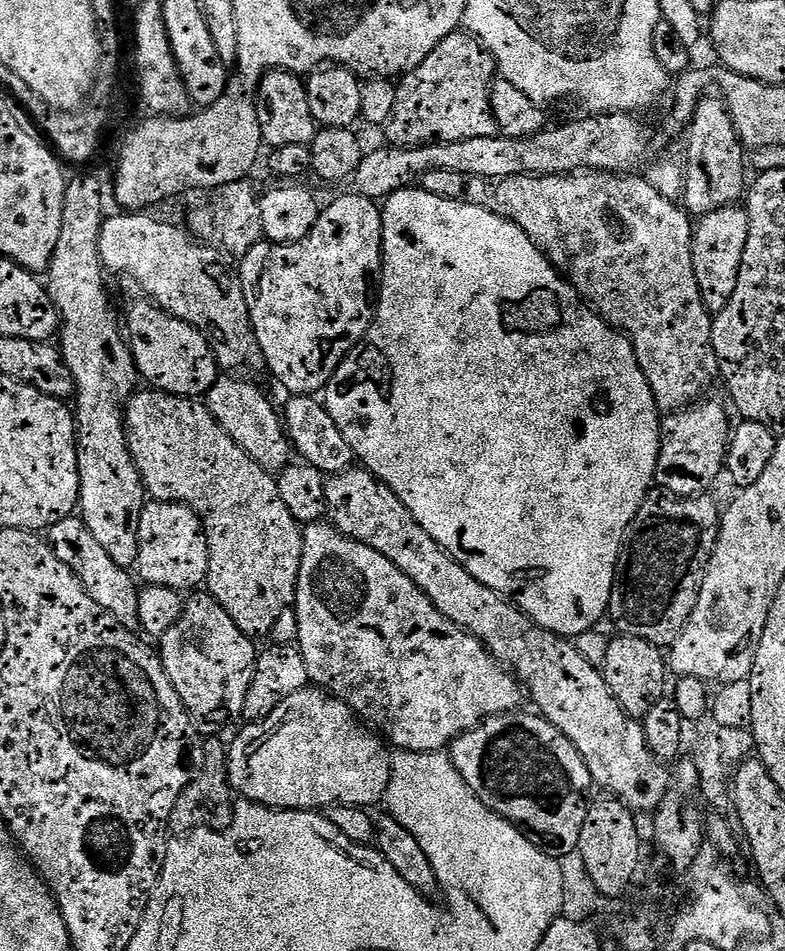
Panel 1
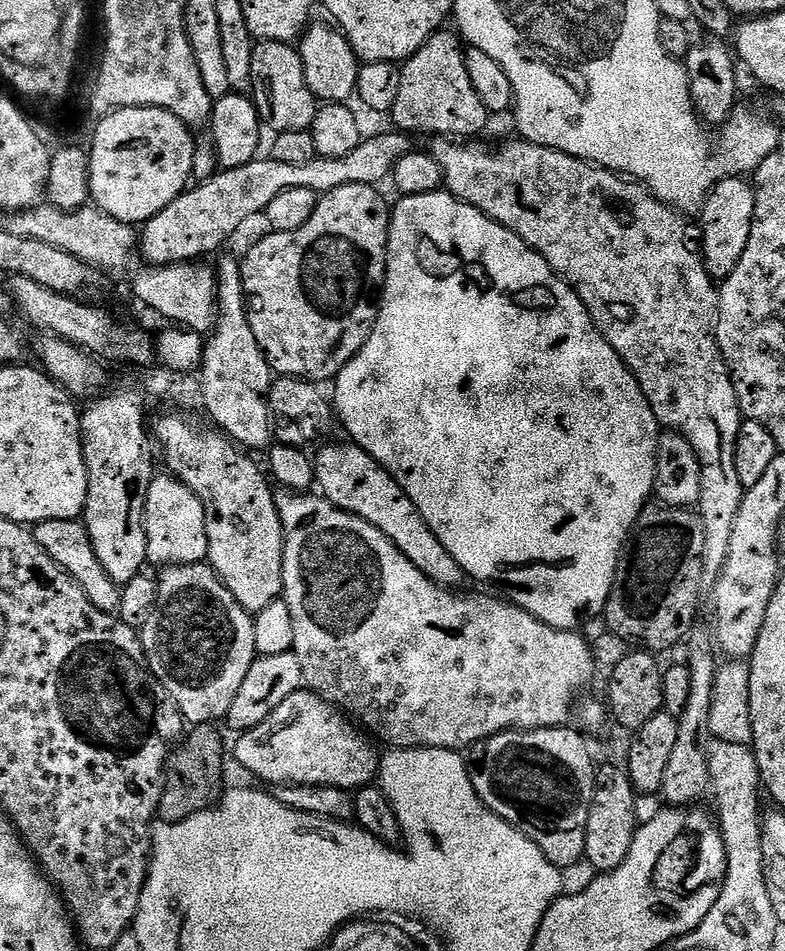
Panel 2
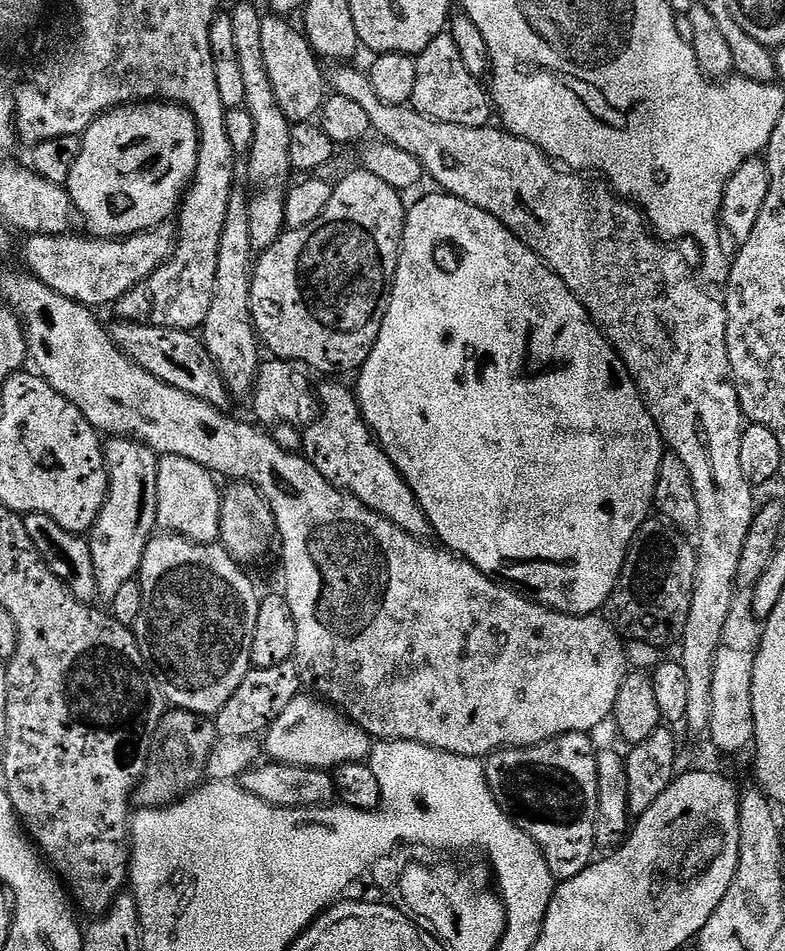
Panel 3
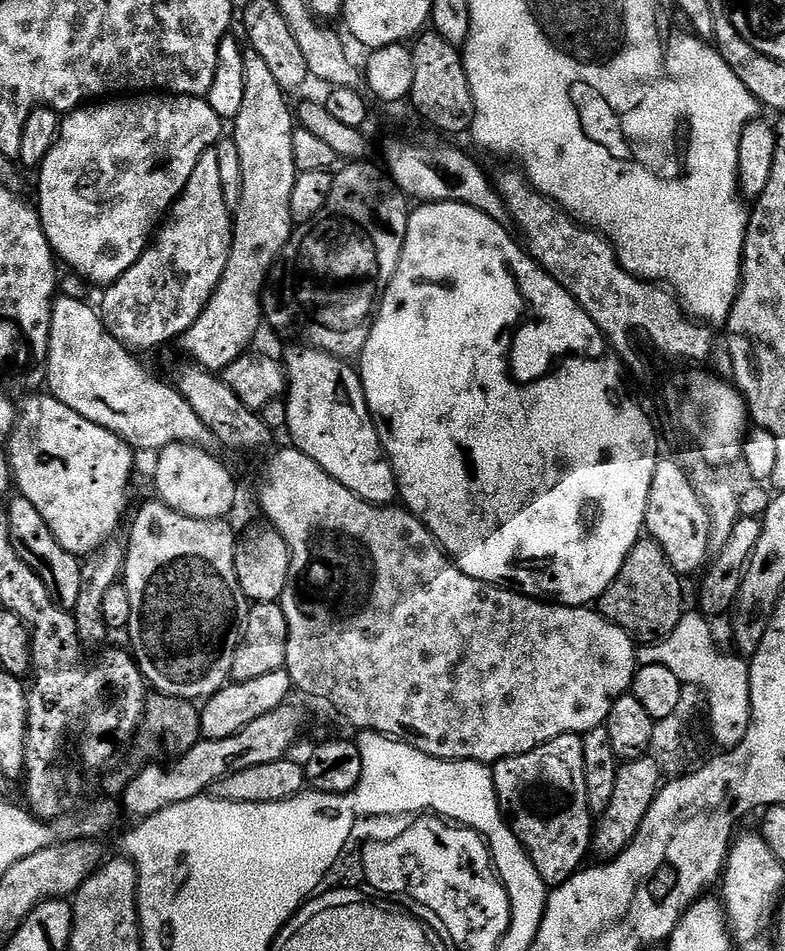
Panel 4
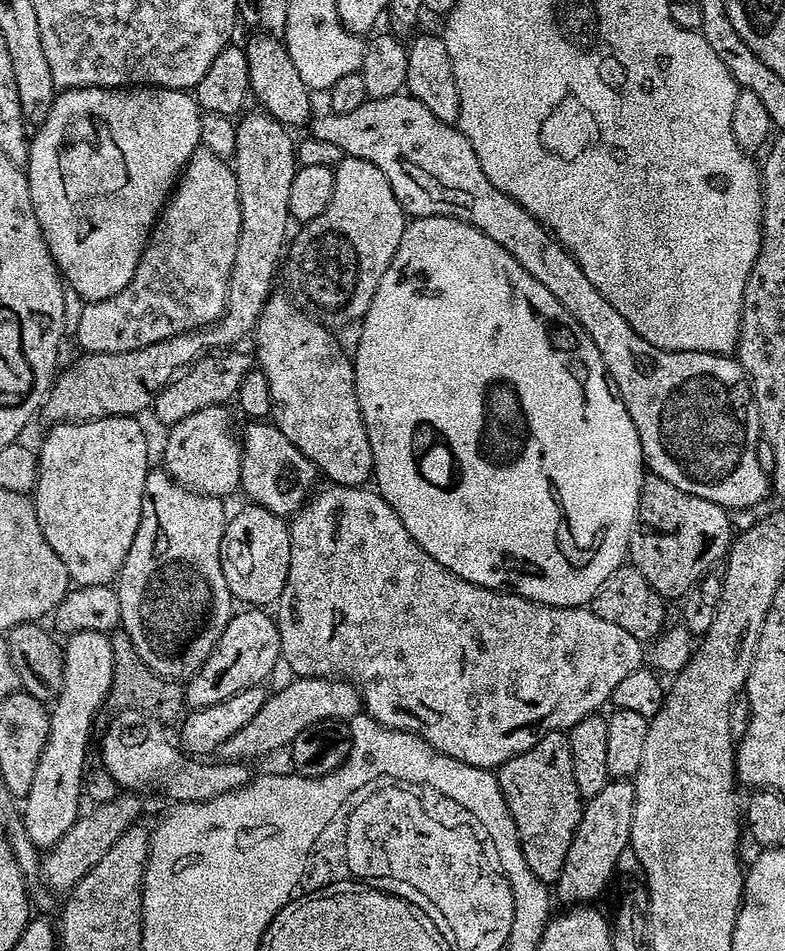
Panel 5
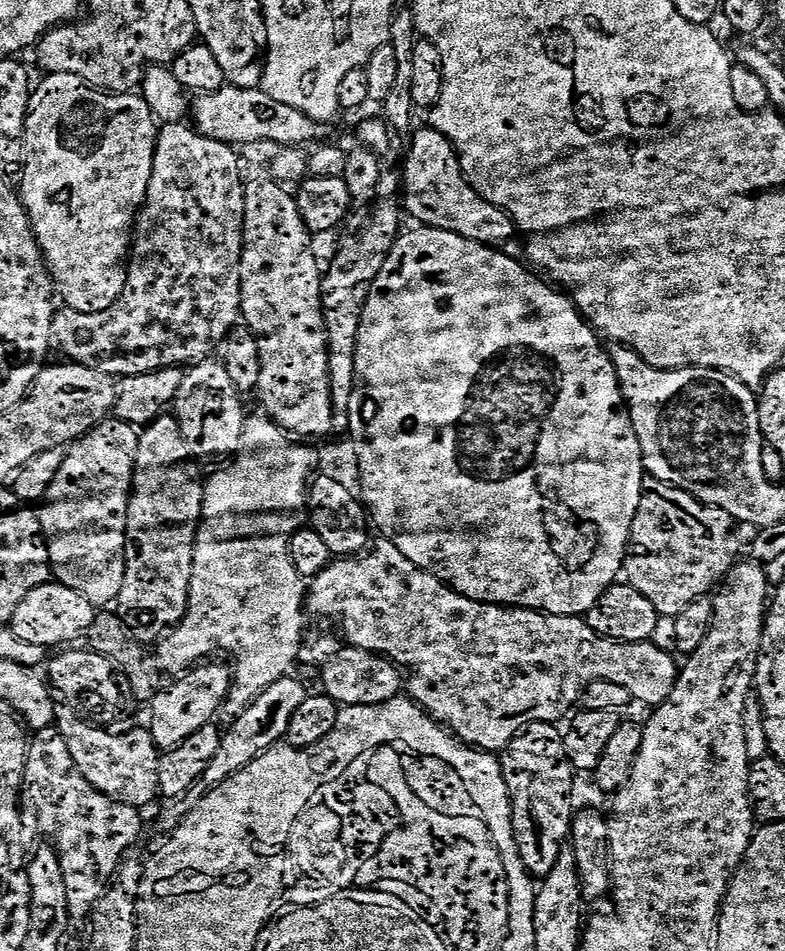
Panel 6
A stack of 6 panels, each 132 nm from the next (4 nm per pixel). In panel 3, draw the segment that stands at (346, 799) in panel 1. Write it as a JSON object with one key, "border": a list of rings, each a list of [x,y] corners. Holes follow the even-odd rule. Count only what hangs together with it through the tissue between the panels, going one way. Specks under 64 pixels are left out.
{"border":[[[301,694],[278,714],[278,718],[263,733],[267,759],[296,767],[335,770],[344,764],[359,764],[372,755],[373,737],[348,719],[338,708],[312,694]]]}

